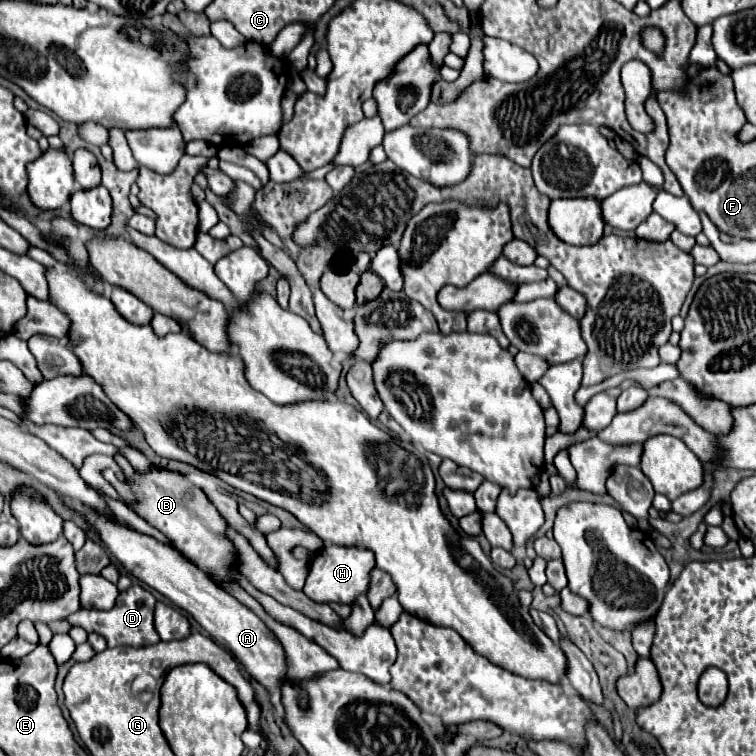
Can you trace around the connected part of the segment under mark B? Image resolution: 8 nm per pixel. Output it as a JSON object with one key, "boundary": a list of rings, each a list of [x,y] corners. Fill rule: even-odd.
{"boundary":[[[106,469],[104,477],[116,487],[116,491],[132,505],[132,509],[140,517],[144,517],[150,525],[154,525],[164,535],[168,535],[188,561],[192,561],[212,579],[218,579],[218,581],[232,579],[228,567],[236,565],[236,557],[234,557],[232,543],[224,537],[226,523],[224,519],[220,519],[220,513],[208,501],[204,491],[192,485],[186,475],[162,469],[162,471],[152,471],[150,475],[136,473],[136,481],[120,483],[114,477],[114,473]]]}

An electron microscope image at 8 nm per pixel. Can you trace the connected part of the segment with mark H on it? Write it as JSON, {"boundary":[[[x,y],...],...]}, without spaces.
{"boundary":[[[326,545],[322,551],[314,553],[304,593],[316,603],[346,603],[346,605],[354,605],[360,595],[368,593],[370,571],[374,567],[376,567],[376,561],[374,561],[372,551],[358,549],[358,547]]]}

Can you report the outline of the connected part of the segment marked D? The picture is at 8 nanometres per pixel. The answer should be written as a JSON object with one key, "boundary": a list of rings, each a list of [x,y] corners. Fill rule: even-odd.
{"boundary":[[[134,583],[130,589],[120,593],[116,605],[110,611],[80,609],[80,611],[72,613],[66,621],[72,627],[82,627],[86,633],[104,635],[108,647],[120,647],[120,645],[146,647],[146,645],[154,645],[160,641],[160,637],[154,629],[154,605],[156,605],[156,597],[142,583]]]}

